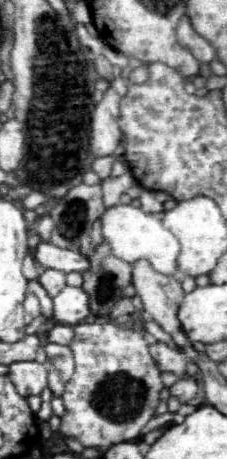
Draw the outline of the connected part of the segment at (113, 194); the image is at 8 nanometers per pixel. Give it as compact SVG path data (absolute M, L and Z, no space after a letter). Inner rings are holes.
M125 172L123 176L109 176L105 180L101 180L101 188L103 188L103 204L105 208L111 208L115 204L119 204L119 198L125 190L129 190L133 186L135 178L131 176L131 172Z

